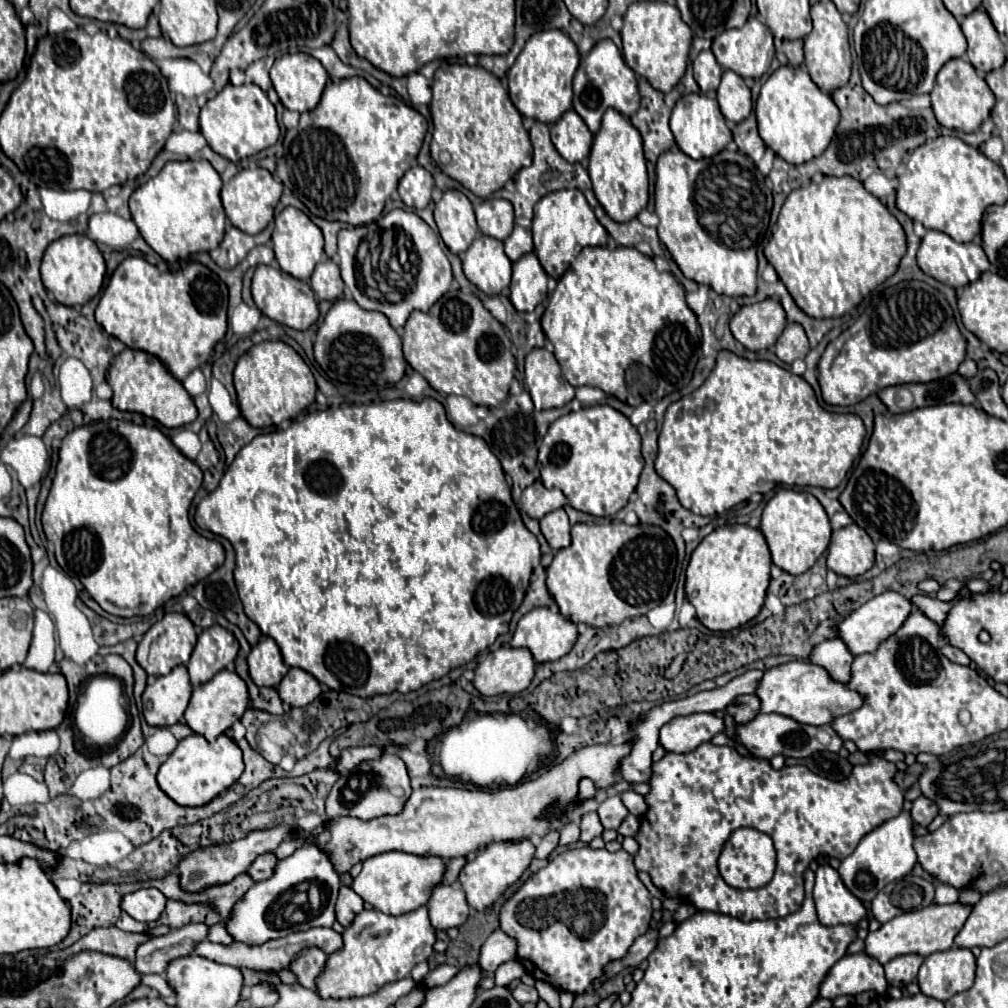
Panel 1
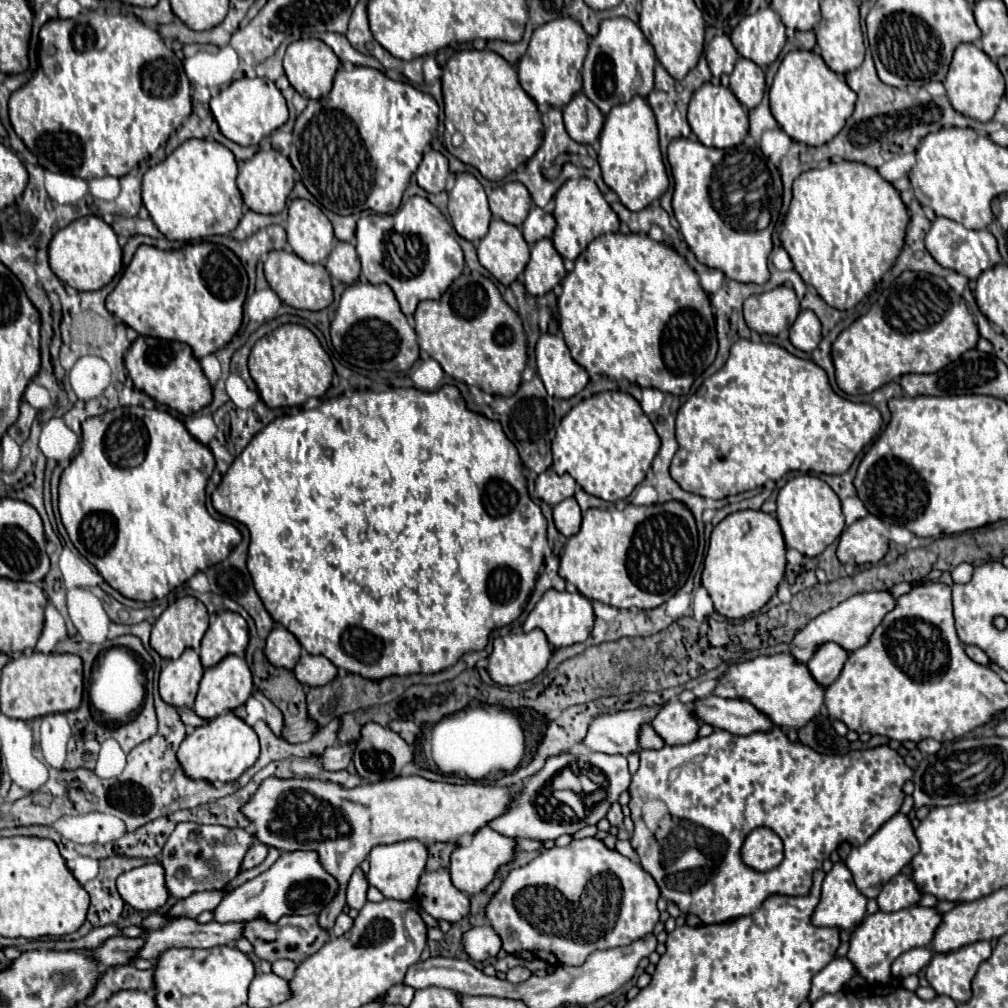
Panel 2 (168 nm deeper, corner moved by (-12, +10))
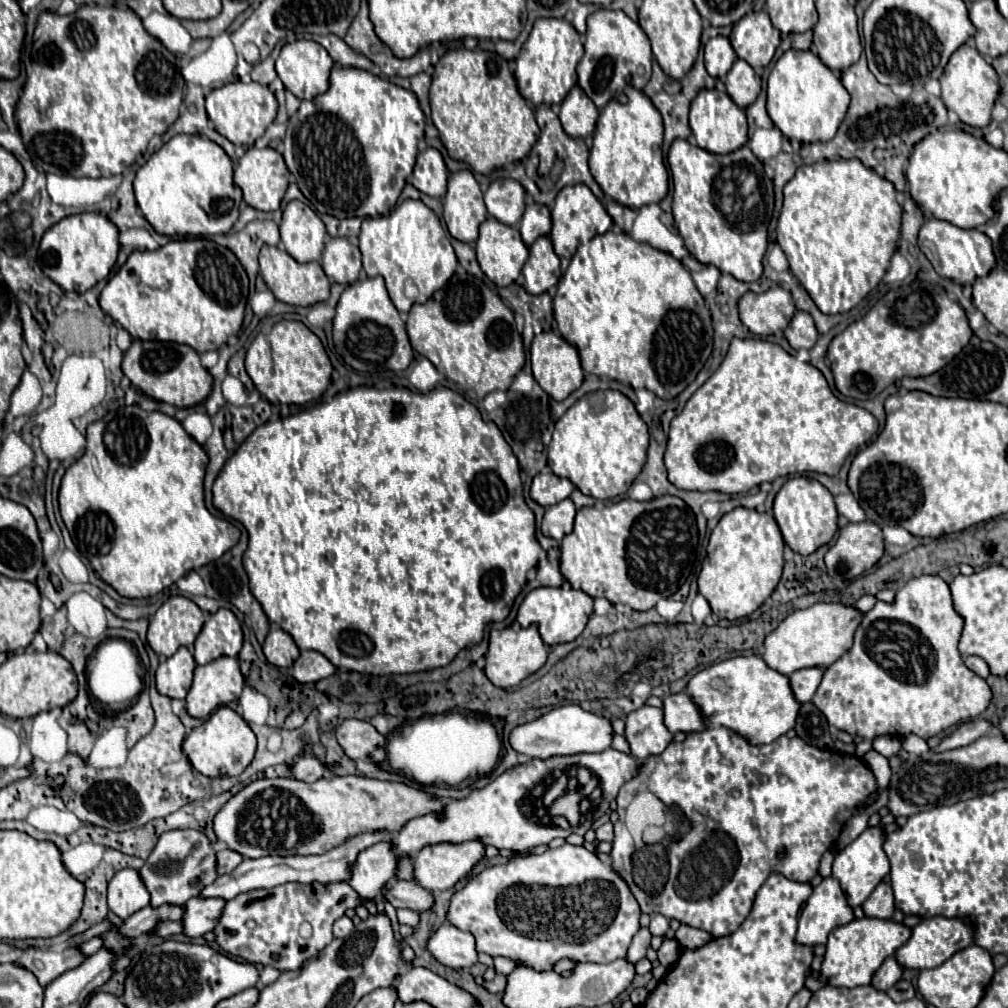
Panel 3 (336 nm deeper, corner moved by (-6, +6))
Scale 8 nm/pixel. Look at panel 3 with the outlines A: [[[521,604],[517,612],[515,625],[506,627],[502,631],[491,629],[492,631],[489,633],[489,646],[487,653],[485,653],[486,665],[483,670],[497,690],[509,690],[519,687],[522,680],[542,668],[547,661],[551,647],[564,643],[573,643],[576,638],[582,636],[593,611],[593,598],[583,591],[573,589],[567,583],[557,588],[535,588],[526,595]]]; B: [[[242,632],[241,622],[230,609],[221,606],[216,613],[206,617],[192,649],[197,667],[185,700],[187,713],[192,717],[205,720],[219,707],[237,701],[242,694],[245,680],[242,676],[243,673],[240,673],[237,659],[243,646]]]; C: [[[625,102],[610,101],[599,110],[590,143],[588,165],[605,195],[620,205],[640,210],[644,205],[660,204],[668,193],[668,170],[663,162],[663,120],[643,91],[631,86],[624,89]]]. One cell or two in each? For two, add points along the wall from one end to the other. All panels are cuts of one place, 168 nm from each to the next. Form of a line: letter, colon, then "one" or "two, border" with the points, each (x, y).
A: two, border (515, 624), (522, 628), (533, 624), (541, 640), (549, 648)
B: two, border (236, 658), (227, 655), (218, 656), (205, 664), (197, 665)
C: one

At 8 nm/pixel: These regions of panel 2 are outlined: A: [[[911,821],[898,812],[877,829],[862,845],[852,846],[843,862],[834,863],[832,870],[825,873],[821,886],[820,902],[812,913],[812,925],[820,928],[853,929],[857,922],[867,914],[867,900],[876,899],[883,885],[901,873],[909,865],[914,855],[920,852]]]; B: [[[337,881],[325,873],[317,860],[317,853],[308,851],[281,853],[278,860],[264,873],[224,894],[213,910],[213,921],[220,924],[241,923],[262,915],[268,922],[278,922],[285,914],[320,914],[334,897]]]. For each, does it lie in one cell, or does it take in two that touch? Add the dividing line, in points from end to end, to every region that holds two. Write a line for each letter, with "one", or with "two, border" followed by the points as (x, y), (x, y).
A: two, border (843, 862), (851, 874), (855, 887), (867, 899)
B: one

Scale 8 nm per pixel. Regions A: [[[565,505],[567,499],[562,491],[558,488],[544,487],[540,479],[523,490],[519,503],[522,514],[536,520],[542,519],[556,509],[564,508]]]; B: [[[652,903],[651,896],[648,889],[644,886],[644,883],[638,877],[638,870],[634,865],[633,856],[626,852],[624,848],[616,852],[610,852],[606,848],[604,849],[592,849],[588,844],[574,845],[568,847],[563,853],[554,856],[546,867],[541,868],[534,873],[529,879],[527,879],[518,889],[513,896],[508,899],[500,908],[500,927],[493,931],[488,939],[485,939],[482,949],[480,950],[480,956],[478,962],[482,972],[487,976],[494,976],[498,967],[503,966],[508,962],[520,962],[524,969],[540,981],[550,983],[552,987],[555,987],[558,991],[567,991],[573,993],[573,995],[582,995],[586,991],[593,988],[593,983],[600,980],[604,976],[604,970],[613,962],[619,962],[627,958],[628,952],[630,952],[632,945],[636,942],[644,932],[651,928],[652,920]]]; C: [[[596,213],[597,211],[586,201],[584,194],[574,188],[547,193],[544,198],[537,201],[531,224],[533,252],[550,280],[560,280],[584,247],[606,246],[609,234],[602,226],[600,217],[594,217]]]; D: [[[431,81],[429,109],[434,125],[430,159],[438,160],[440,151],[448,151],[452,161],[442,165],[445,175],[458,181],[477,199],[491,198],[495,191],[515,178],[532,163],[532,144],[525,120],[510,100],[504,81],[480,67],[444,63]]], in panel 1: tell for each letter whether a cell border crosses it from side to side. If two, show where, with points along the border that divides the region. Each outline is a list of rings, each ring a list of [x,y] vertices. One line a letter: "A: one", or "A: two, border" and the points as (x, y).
A: one
B: two, border (499, 929), (501, 928), (516, 941), (517, 958), (519, 961)
C: one
D: one

